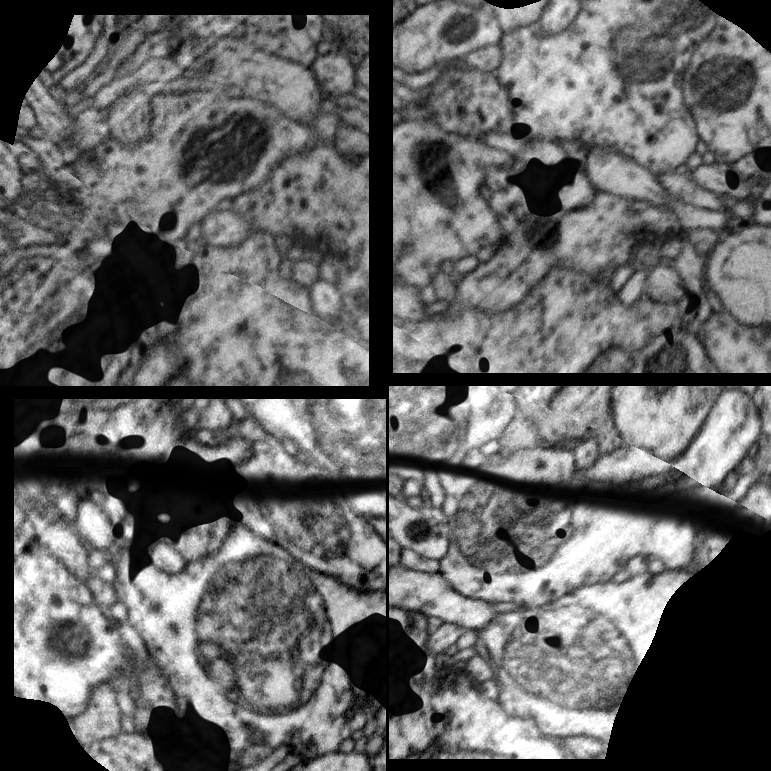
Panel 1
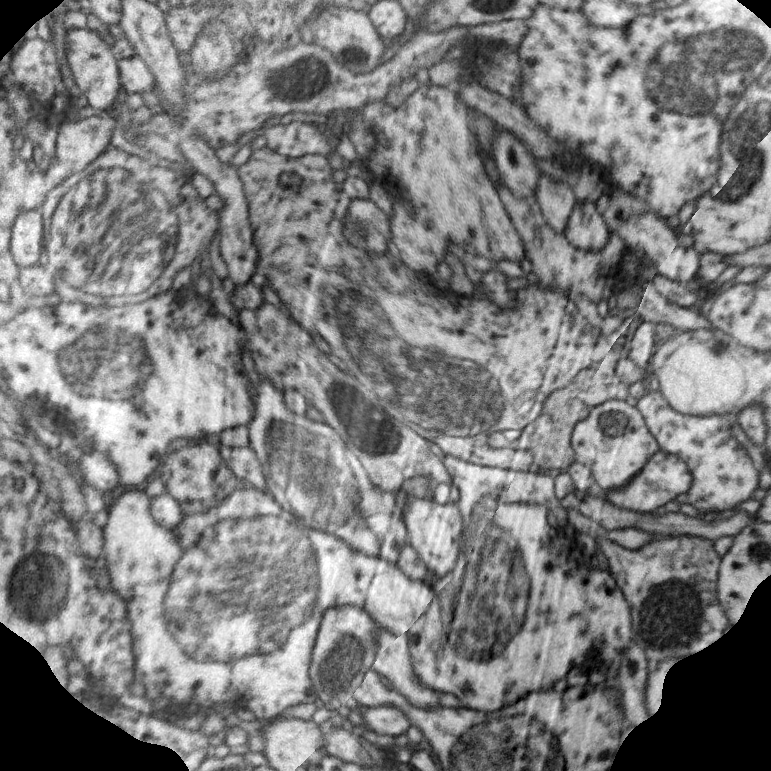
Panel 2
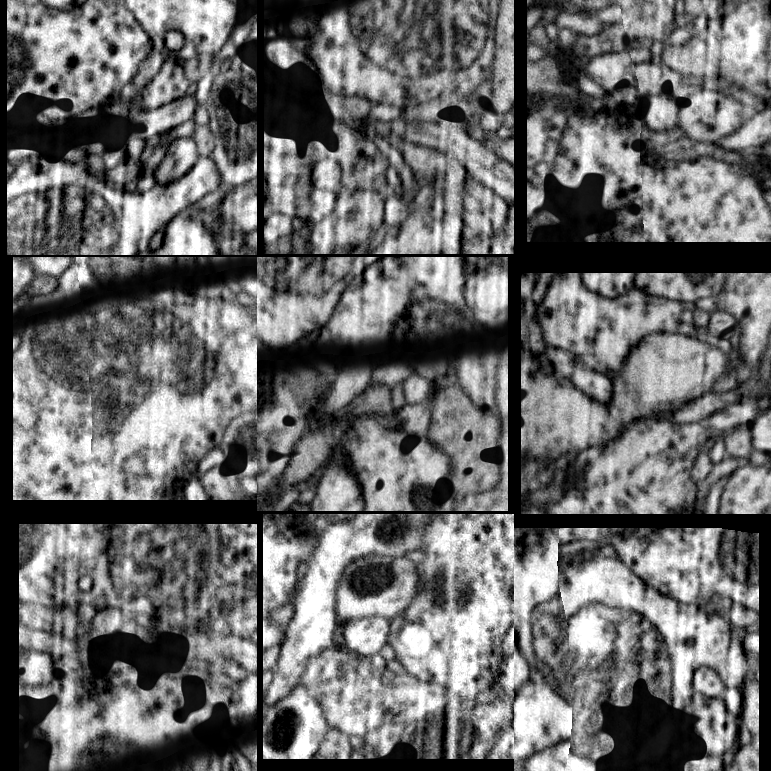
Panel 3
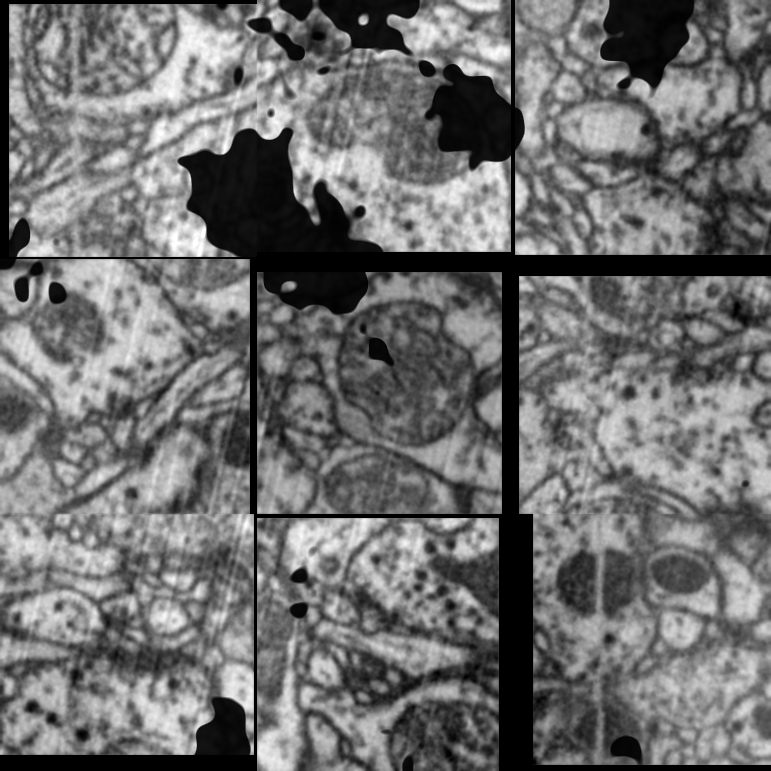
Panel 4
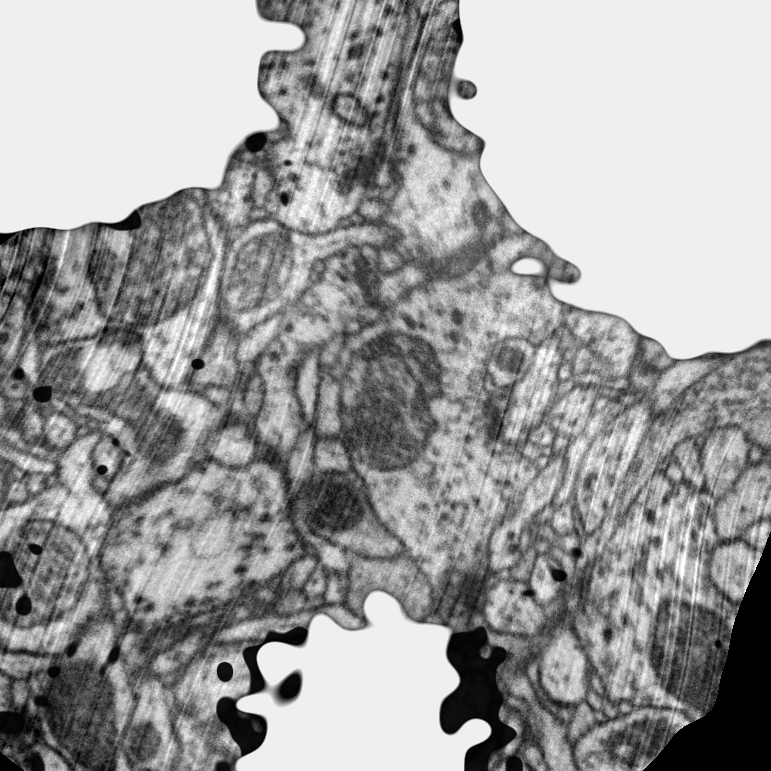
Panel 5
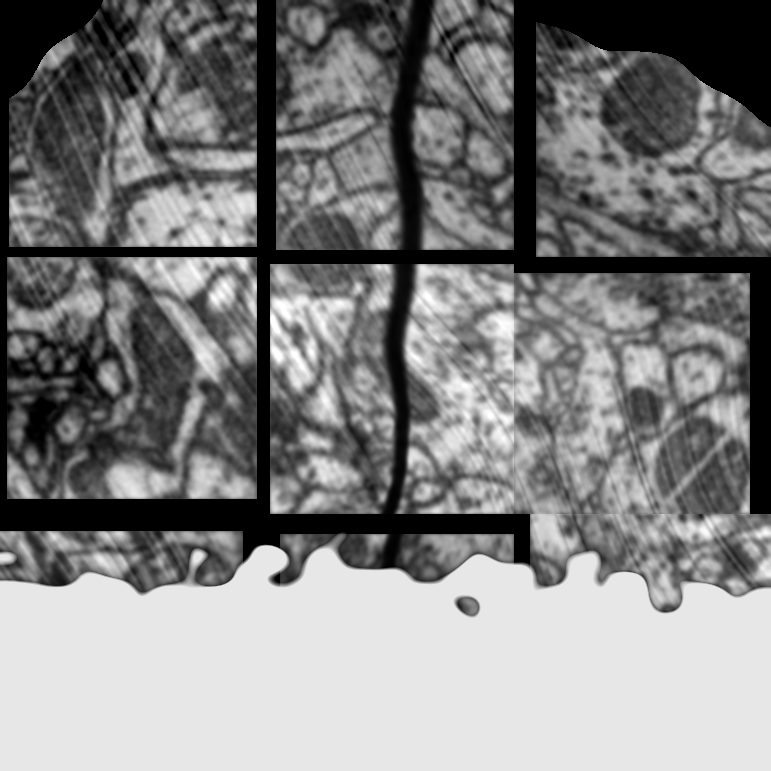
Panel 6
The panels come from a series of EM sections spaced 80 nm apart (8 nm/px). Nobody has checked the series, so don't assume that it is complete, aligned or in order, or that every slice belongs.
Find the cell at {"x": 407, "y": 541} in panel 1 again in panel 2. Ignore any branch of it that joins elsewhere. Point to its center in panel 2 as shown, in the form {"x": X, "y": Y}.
{"x": 438, "y": 535}

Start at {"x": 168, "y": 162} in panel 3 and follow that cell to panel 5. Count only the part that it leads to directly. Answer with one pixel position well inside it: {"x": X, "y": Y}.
{"x": 60, "y": 433}

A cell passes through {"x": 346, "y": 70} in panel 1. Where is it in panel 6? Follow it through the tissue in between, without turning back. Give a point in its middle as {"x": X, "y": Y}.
{"x": 696, "y": 374}

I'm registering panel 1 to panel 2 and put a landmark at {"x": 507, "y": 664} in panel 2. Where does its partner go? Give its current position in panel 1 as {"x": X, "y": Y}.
{"x": 551, "y": 564}

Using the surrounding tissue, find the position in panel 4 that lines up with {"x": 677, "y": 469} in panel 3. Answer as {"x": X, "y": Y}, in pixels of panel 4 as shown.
{"x": 610, "y": 233}

